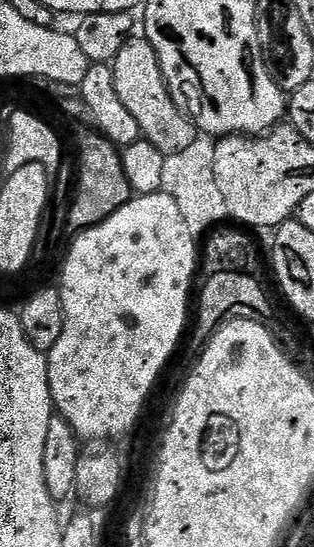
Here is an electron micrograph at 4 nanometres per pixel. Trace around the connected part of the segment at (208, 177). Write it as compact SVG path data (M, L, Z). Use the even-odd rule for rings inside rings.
M200 136L194 139L191 146L166 157L164 164L164 182L162 191L176 199L180 207L180 214L187 223L188 230L196 238L203 237L214 227L221 225L229 217L227 203L215 184L215 143L207 137Z

